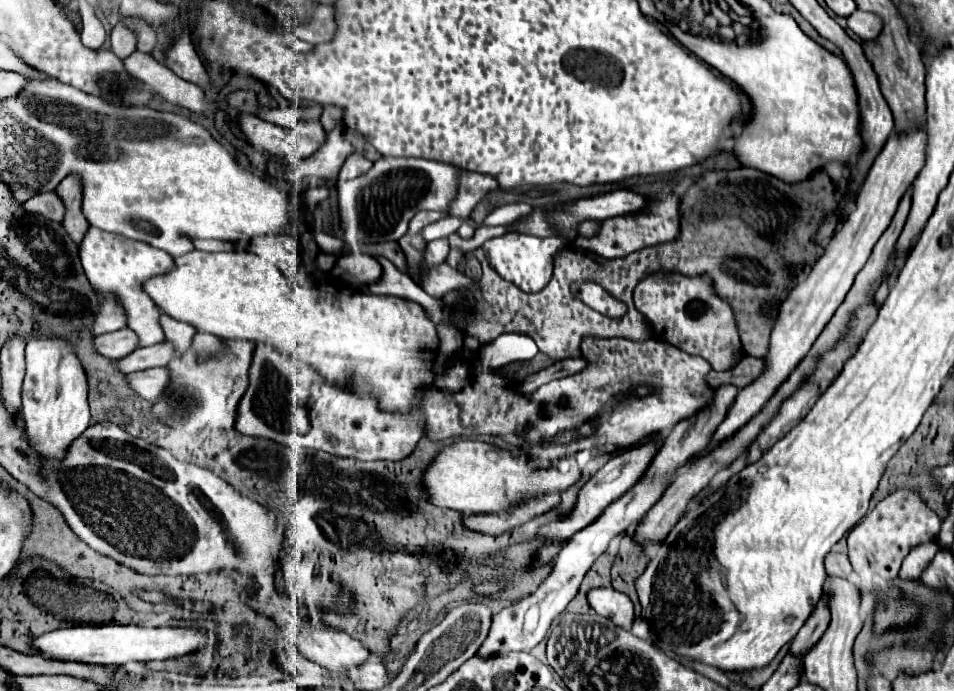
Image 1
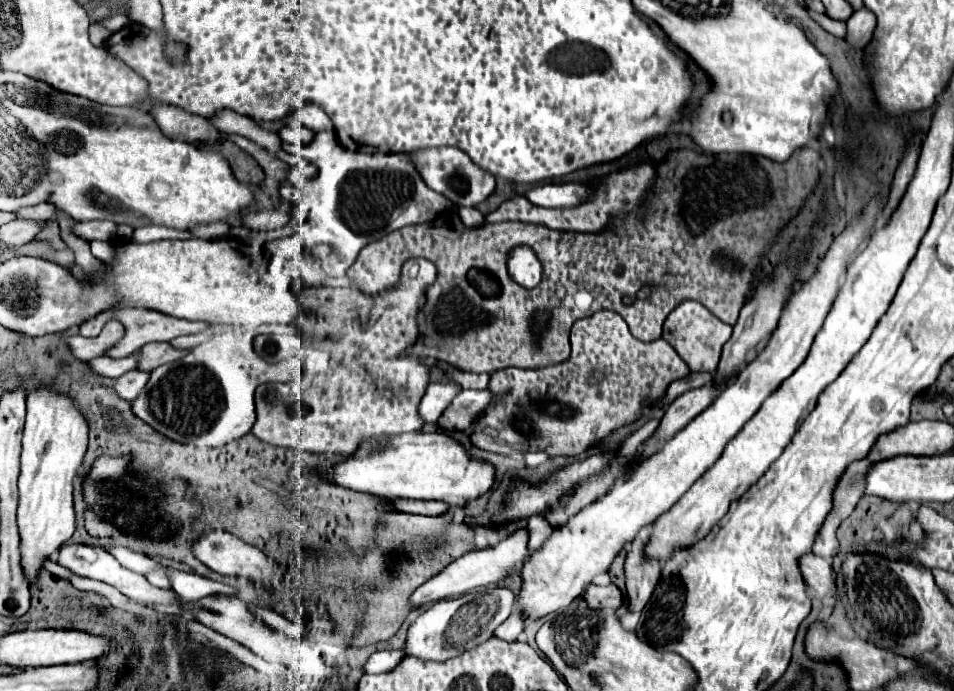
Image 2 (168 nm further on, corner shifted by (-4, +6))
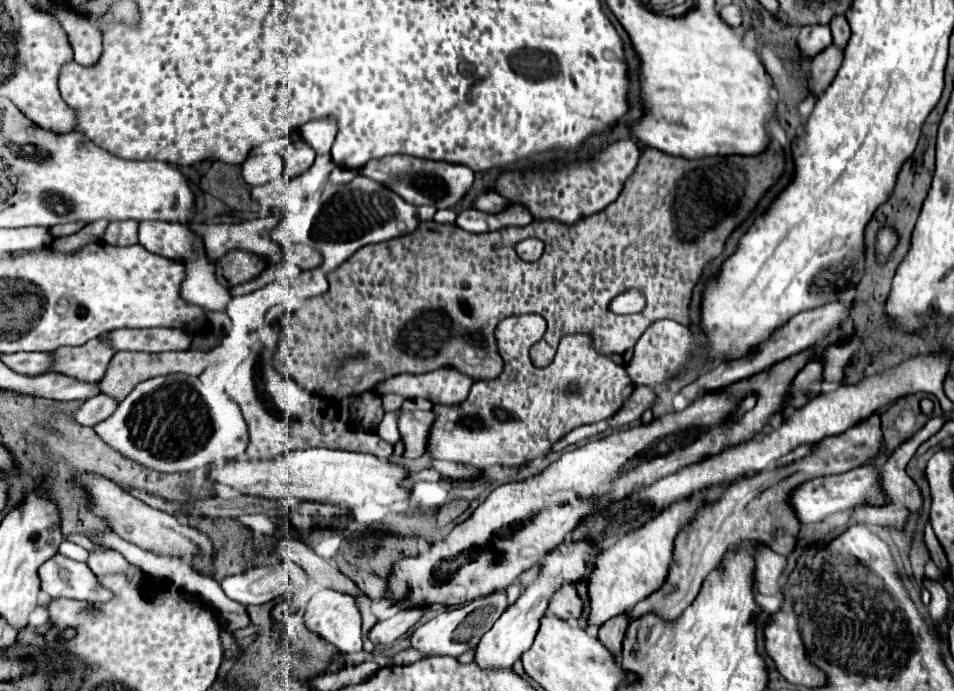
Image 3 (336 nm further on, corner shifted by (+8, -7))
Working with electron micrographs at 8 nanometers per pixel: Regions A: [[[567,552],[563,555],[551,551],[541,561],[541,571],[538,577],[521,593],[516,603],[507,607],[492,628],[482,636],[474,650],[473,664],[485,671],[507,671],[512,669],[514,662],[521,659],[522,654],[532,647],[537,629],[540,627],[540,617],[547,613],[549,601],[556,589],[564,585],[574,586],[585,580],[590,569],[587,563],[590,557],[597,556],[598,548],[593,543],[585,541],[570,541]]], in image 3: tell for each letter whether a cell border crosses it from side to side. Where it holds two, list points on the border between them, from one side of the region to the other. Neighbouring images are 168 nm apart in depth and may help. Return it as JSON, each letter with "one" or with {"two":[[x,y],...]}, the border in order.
{"A":"one"}

